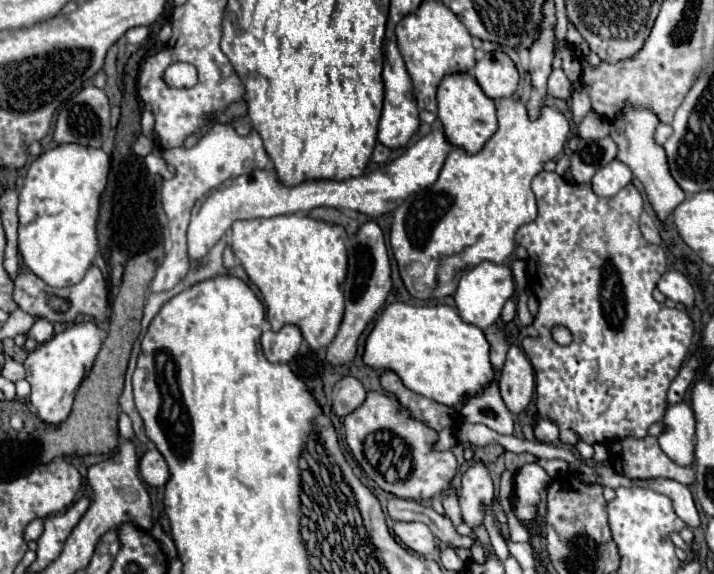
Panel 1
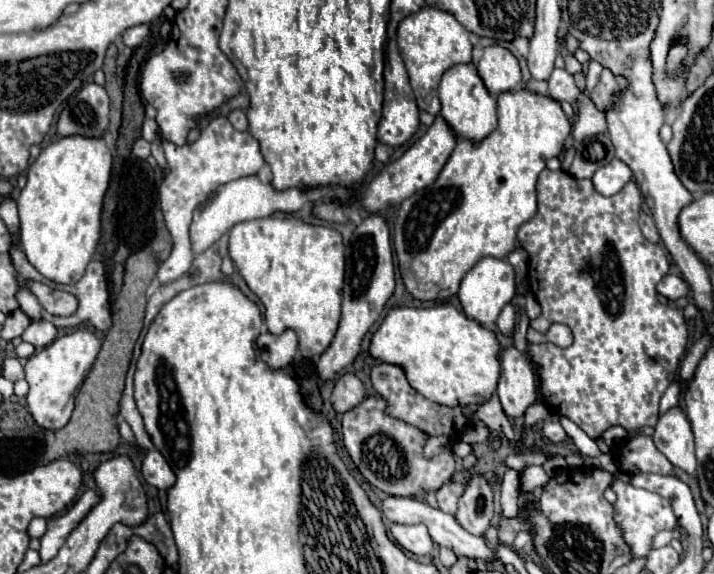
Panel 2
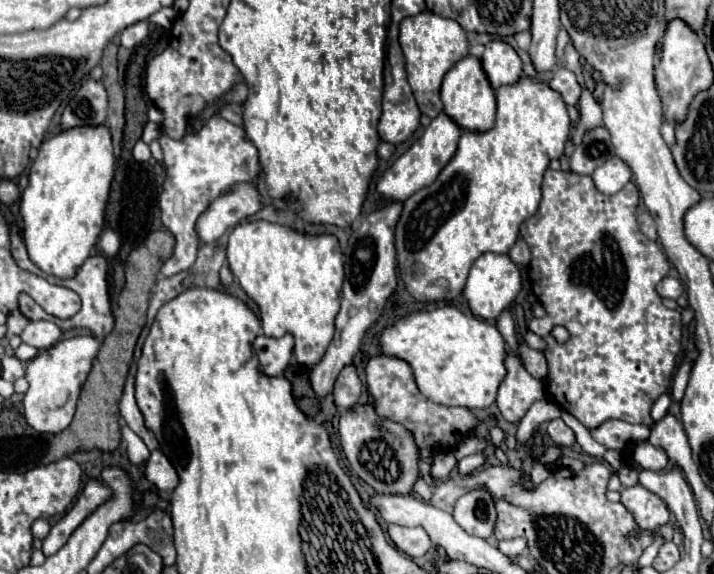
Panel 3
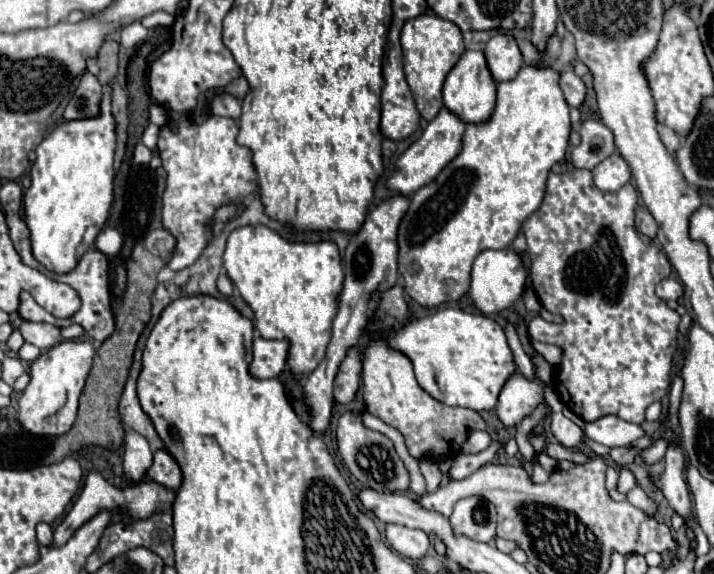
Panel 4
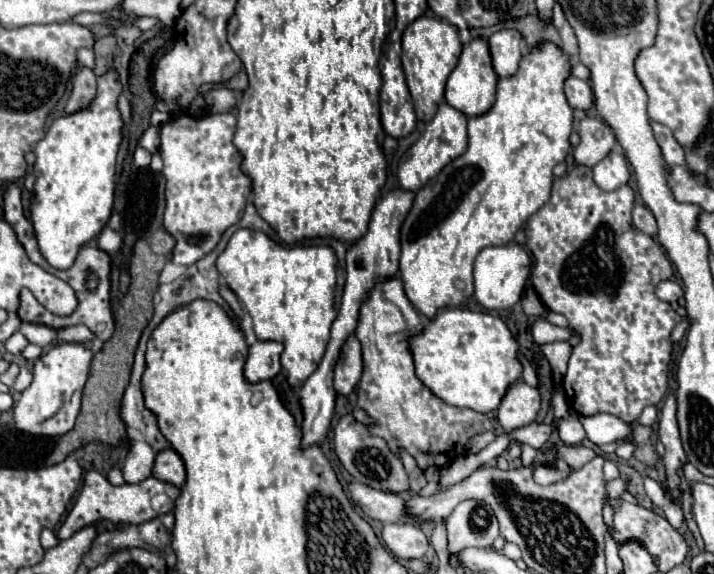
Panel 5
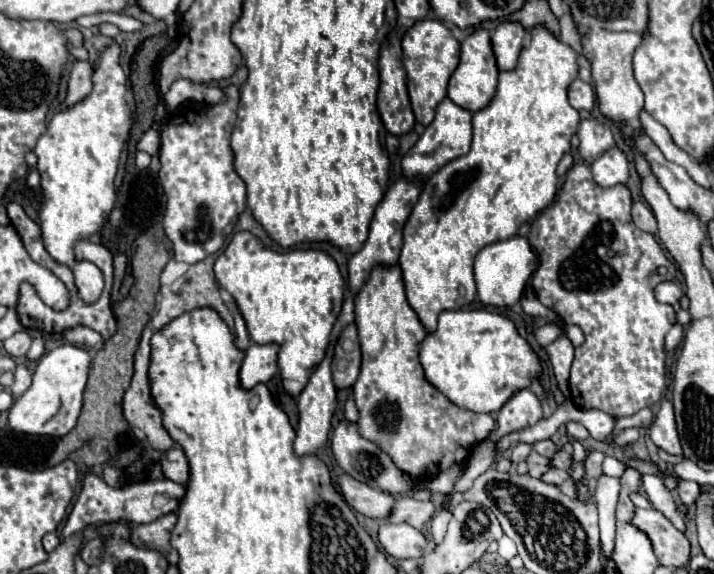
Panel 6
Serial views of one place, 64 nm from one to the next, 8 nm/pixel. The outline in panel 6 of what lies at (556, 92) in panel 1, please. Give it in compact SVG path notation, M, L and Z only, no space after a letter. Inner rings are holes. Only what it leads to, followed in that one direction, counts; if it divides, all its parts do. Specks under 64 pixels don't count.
M574 80L568 88L568 98L570 98L570 104L576 108L576 110L592 110L596 106L596 94L594 94L594 88L582 80Z

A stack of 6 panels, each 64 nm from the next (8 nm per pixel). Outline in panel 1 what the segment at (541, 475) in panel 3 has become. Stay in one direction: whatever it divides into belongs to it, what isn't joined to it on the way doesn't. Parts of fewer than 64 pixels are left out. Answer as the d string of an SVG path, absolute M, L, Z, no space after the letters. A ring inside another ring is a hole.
M526 464L516 472L512 504L518 520L534 526L534 514L537 514L540 502L538 492L550 482L550 476L538 464Z

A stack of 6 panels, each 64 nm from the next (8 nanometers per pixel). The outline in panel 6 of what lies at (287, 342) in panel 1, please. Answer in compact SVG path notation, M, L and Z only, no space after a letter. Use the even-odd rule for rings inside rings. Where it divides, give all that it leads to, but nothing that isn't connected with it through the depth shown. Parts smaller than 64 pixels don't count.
M252 344L240 366L240 386L244 390L254 388L258 382L268 382L276 374L276 344Z

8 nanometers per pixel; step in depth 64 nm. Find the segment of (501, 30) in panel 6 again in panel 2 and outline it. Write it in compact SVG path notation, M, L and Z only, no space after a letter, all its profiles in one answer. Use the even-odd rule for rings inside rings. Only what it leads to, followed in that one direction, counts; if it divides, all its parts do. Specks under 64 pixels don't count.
M498 44L486 46L482 60L476 64L476 70L492 96L520 88L520 64L508 48L502 48Z

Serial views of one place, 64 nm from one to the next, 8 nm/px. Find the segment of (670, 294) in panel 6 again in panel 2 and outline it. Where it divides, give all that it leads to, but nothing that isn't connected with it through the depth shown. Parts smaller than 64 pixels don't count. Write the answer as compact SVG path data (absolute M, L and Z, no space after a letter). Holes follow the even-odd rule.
M666 274L664 280L660 280L660 284L656 286L656 290L668 300L678 300L682 296L688 296L688 284L680 276L674 276L674 274Z

